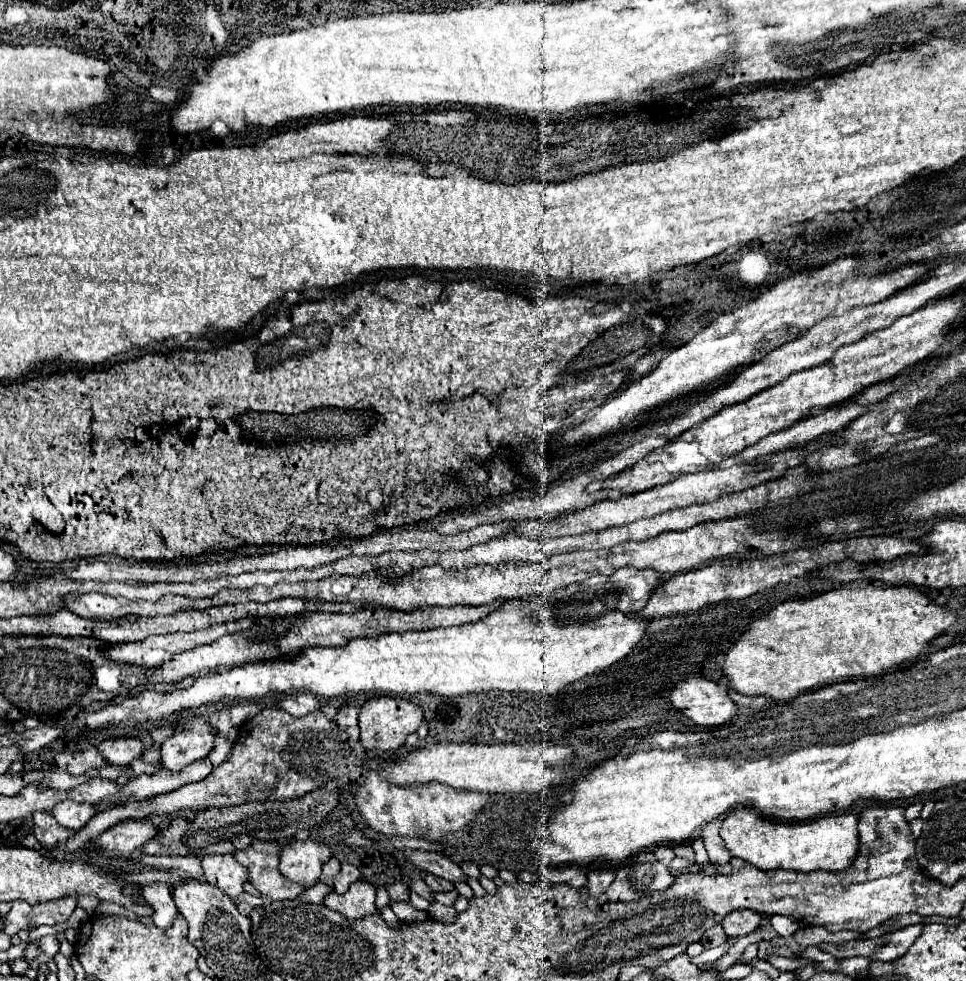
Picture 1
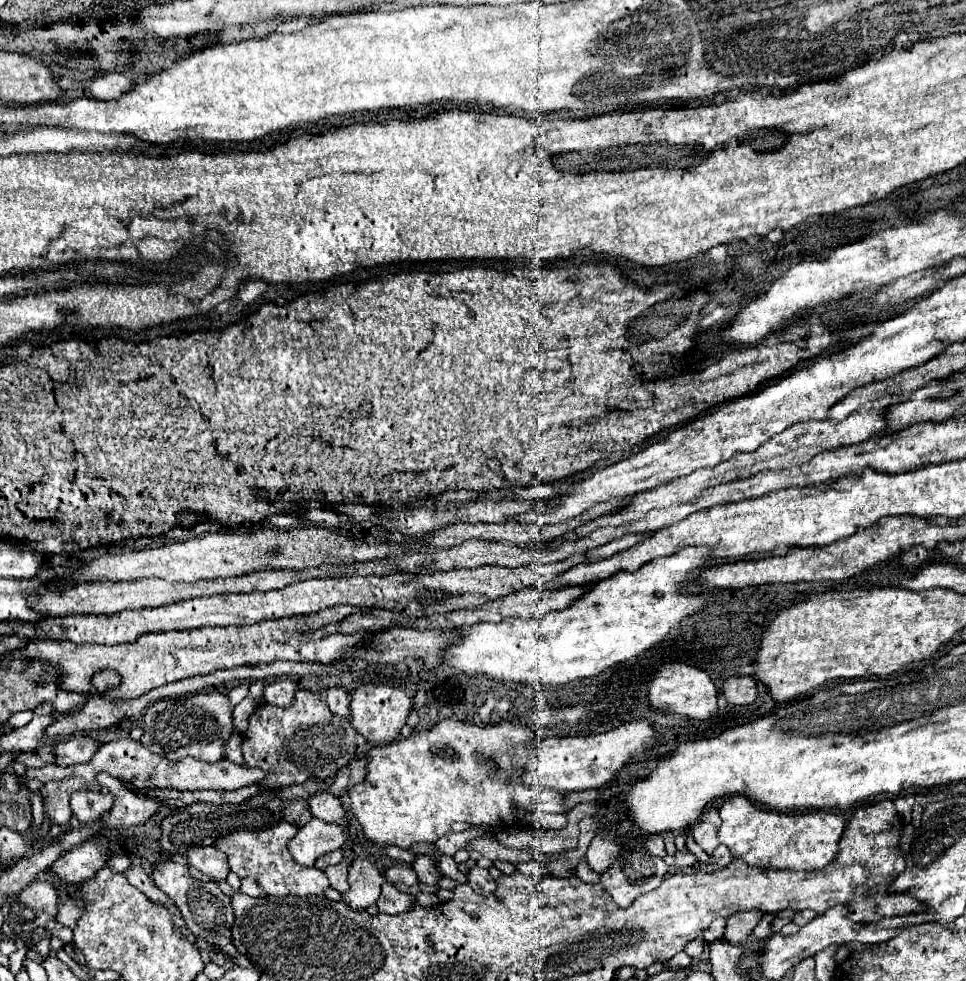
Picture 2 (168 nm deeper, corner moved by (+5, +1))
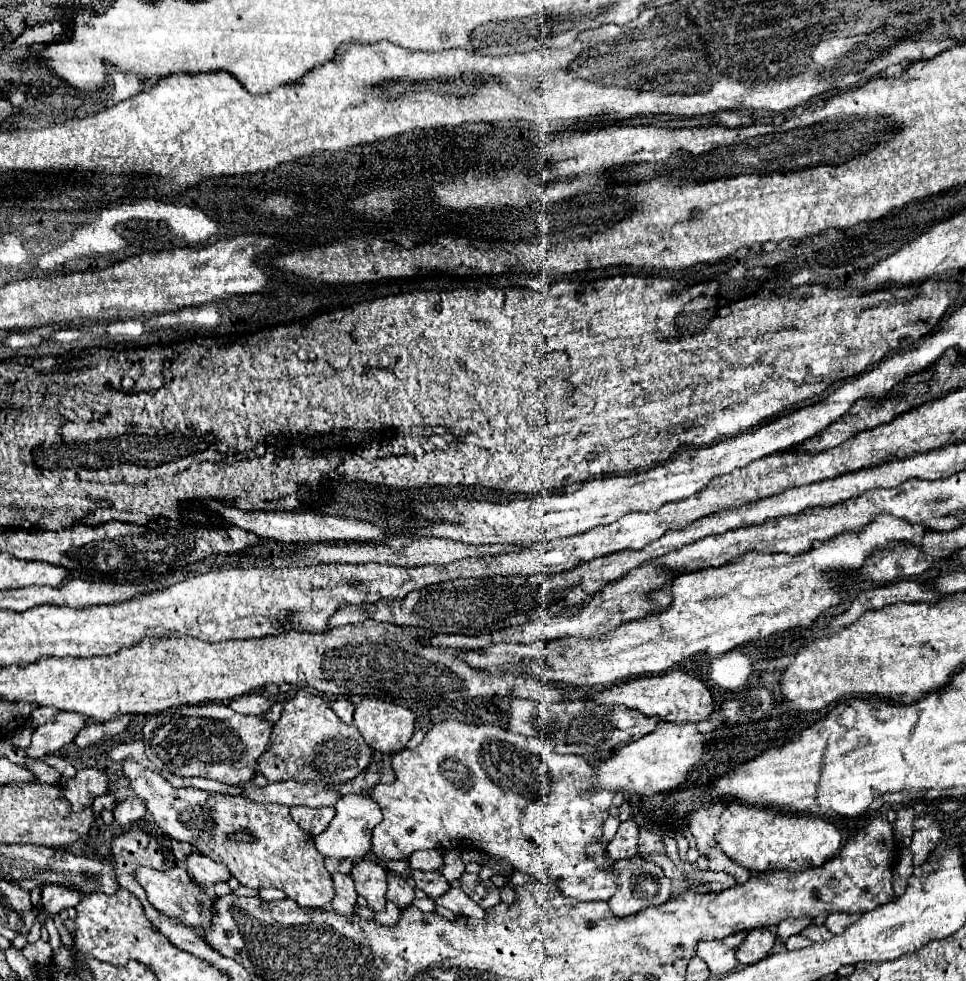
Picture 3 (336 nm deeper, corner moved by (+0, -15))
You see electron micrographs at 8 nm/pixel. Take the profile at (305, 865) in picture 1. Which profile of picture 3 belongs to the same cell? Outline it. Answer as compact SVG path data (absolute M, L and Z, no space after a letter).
M354 794L354 796L344 796L336 802L336 818L330 822L330 826L314 836L316 848L322 856L334 858L334 860L356 860L368 854L370 850L370 832L376 824L380 824L382 812L376 802L372 802L368 796Z

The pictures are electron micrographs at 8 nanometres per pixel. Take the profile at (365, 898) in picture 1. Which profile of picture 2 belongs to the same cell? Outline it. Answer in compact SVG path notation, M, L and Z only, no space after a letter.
M355 860L349 868L351 890L343 894L343 900L355 910L365 910L367 906L377 902L381 894L381 884L383 884L383 876L373 862Z

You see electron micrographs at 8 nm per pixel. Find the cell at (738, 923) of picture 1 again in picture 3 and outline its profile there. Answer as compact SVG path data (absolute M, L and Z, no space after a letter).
M754 928L754 932L746 932L744 942L736 948L736 958L742 964L754 964L770 954L776 944L776 934L770 928Z

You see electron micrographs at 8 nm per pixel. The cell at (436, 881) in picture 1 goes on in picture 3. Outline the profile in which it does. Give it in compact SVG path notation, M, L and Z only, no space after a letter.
M414 870L412 872L412 880L416 884L416 888L424 890L432 900L440 898L442 894L448 892L450 884L446 882L446 878L438 872L438 870L430 870L430 872L422 872L422 870Z

